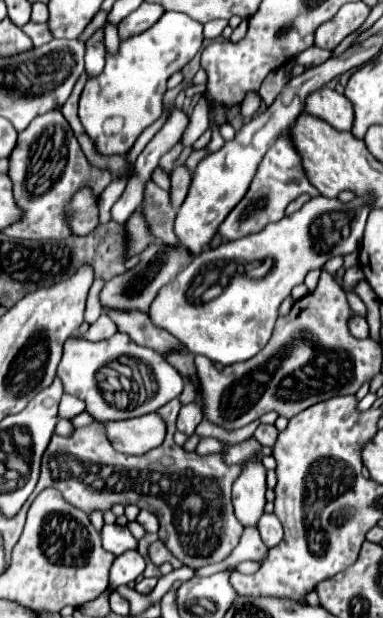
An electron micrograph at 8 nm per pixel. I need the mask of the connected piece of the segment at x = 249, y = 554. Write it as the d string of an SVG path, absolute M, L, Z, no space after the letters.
M248 527L244 529L244 535L238 543L238 547L232 551L232 555L220 564L207 565L195 571L196 576L209 576L224 569L236 567L236 570L244 574L253 574L260 568L260 561L268 555L268 547L256 533L256 529Z

